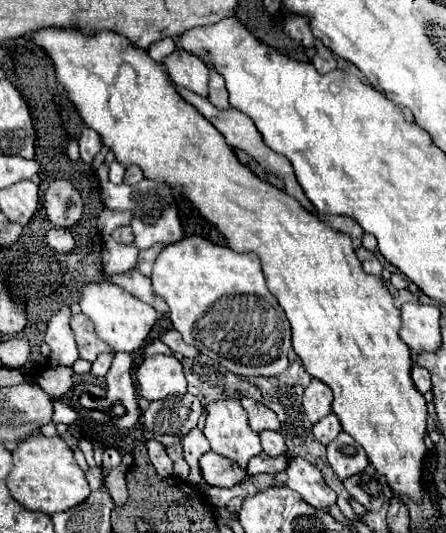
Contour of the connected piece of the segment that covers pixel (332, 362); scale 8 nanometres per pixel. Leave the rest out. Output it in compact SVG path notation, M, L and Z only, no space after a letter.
M43 28L33 32L31 38L51 56L57 78L65 86L83 122L101 134L103 144L115 152L115 158L123 166L137 164L151 180L167 180L171 186L183 186L185 196L203 218L219 228L235 252L253 252L261 258L267 286L291 324L293 350L303 360L305 370L333 390L333 412L343 430L365 448L371 466L387 478L395 496L421 504L421 476L427 454L427 402L411 380L411 350L399 338L401 312L393 306L393 298L383 280L361 272L351 238L331 230L295 198L259 180L249 168L239 164L231 146L215 126L179 98L163 64L151 60L145 50L133 48L125 38L109 30L87 38L77 30Z

